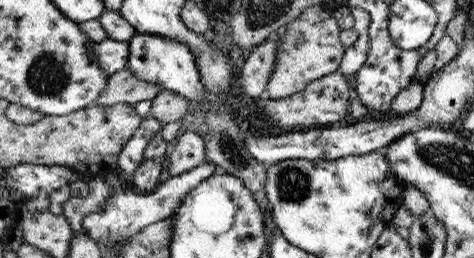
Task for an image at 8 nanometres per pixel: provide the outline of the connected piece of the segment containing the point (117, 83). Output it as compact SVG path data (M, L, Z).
M122 70L109 76L104 92L94 100L94 106L112 106L118 103L138 104L141 100L152 100L162 90L160 83L138 79L130 70Z

